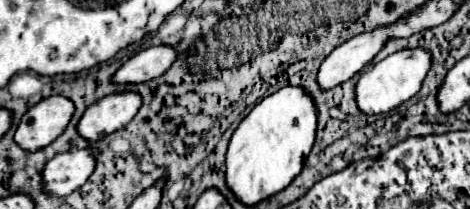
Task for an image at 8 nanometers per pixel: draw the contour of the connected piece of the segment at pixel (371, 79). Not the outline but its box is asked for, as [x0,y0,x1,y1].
[356,47,432,115]

